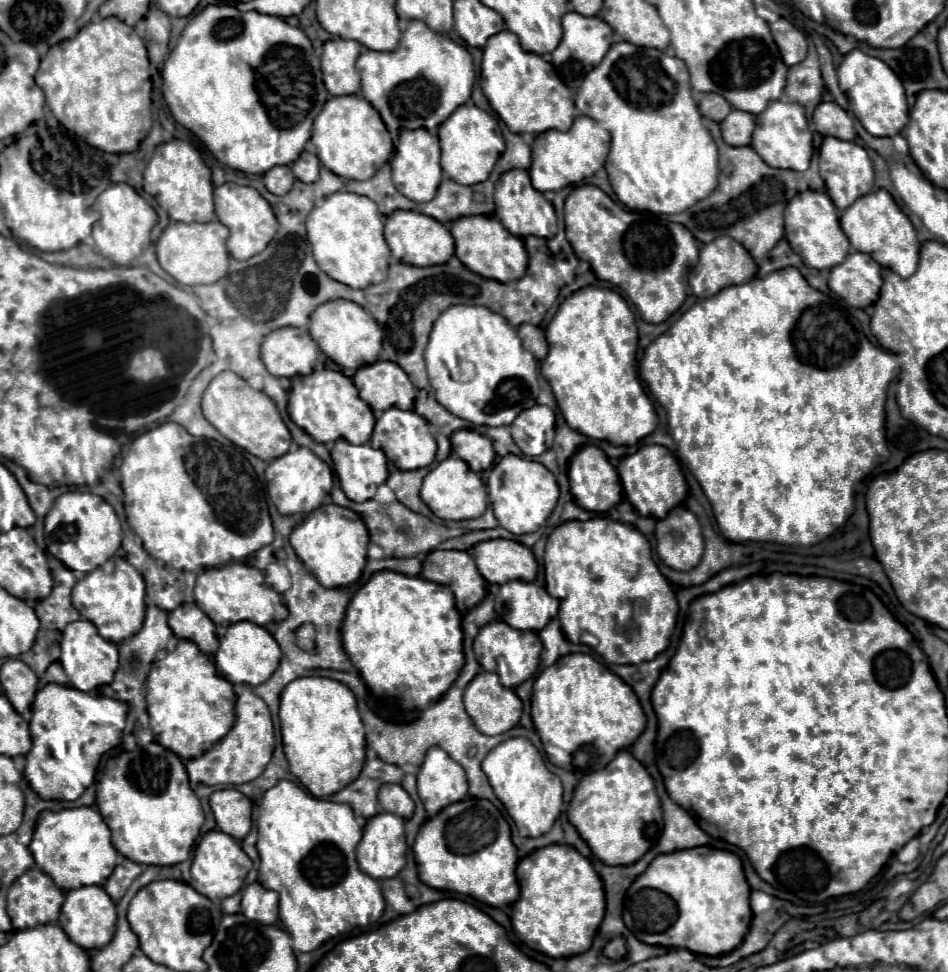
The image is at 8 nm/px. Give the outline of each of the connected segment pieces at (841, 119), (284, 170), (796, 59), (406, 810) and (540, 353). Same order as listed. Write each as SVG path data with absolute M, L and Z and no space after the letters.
M821 102L813 112L815 130L823 136L835 136L841 140L853 140L855 128L849 114L835 102Z
M275 166L263 178L265 178L267 190L273 192L273 194L277 194L277 196L287 194L291 190L293 182L295 182L295 176L293 176L293 172L291 172L289 166Z
M779 18L771 24L771 34L779 46L781 58L787 66L799 64L807 56L807 40L805 36L785 18Z
M387 784L387 786L381 786L379 790L379 804L385 812L391 812L391 814L399 814L401 818L411 818L413 810L415 810L415 804L413 800L409 798L409 794L403 790L401 784Z
M521 324L517 328L519 338L523 342L525 350L531 350L531 354L535 354L537 360L543 360L547 356L547 340L545 340L545 332L539 326L533 324Z

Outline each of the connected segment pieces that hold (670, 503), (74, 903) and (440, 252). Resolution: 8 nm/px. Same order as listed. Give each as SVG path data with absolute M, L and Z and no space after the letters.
M641 446L635 454L625 456L619 462L617 470L629 502L637 508L641 516L665 518L669 510L681 504L687 496L687 484L679 468L679 462L665 446Z
M81 886L79 890L66 892L63 910L59 916L59 926L77 946L85 950L107 946L115 936L115 922L117 922L115 904L111 902L109 894L101 886Z
M397 210L387 218L385 224L385 240L391 248L391 254L411 266L435 266L435 264L445 264L453 252L455 252L455 244L453 244L453 236L447 230L447 226L443 226L441 222L437 222L431 216L425 216L421 212L405 212L405 210Z

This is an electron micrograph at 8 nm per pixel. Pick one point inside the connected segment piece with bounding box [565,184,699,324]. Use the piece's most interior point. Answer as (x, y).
(647, 257)

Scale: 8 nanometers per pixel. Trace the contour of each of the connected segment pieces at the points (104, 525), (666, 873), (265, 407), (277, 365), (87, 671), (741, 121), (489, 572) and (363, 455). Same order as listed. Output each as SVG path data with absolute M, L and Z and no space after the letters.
M65 492L59 496L45 516L45 542L47 550L59 558L67 568L79 572L91 572L105 564L121 546L121 524L103 498L81 492Z
M695 846L655 856L643 874L635 878L629 892L635 894L641 888L655 888L669 894L677 902L679 916L673 926L659 934L645 934L643 942L663 948L687 948L695 954L717 956L737 948L751 922L749 884L743 874L743 866L737 854L711 846Z
M221 372L211 380L203 392L203 416L233 444L265 462L283 456L291 446L291 434L281 420L275 402L233 372Z
M293 326L273 330L261 346L261 358L273 376L307 376L313 372L317 356L317 342L307 330Z
M77 620L77 622L71 622L63 630L61 664L63 664L63 668L69 676L71 686L77 688L77 690L89 692L93 688L99 688L99 686L105 686L105 684L113 682L113 674L119 666L119 652L117 652L117 646L113 642L99 636L93 622Z
M731 110L731 114L721 122L723 140L731 146L749 146L753 130L755 116L743 110Z
M483 540L473 546L473 556L489 584L503 584L509 580L533 582L537 576L533 552L515 540Z
M337 440L331 450L333 466L341 482L341 490L353 502L371 500L387 476L387 458L383 450L375 450L369 444L349 444Z

